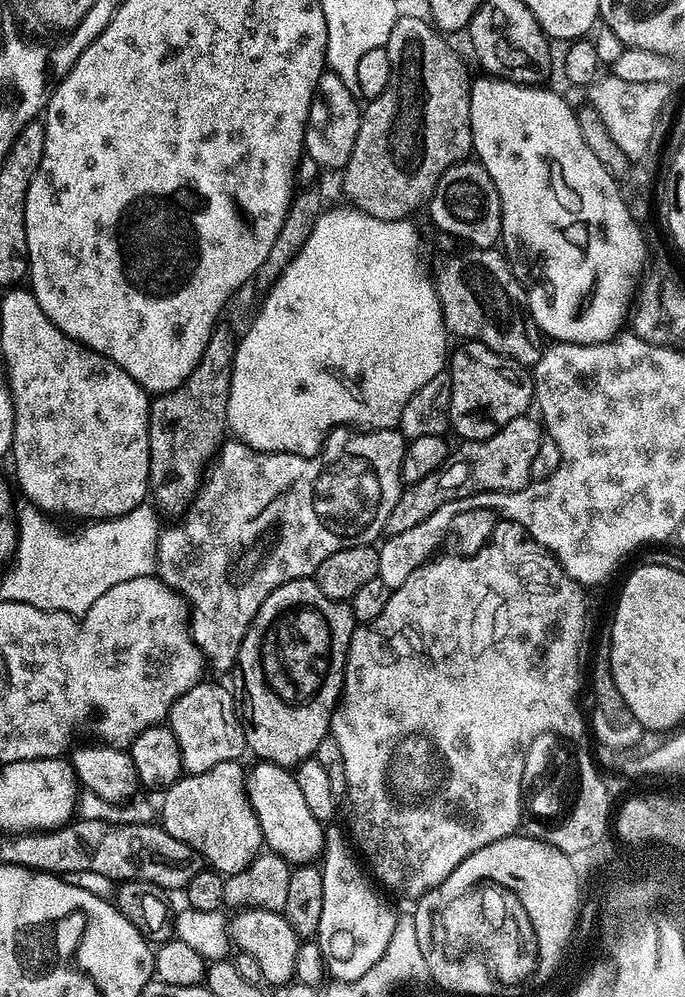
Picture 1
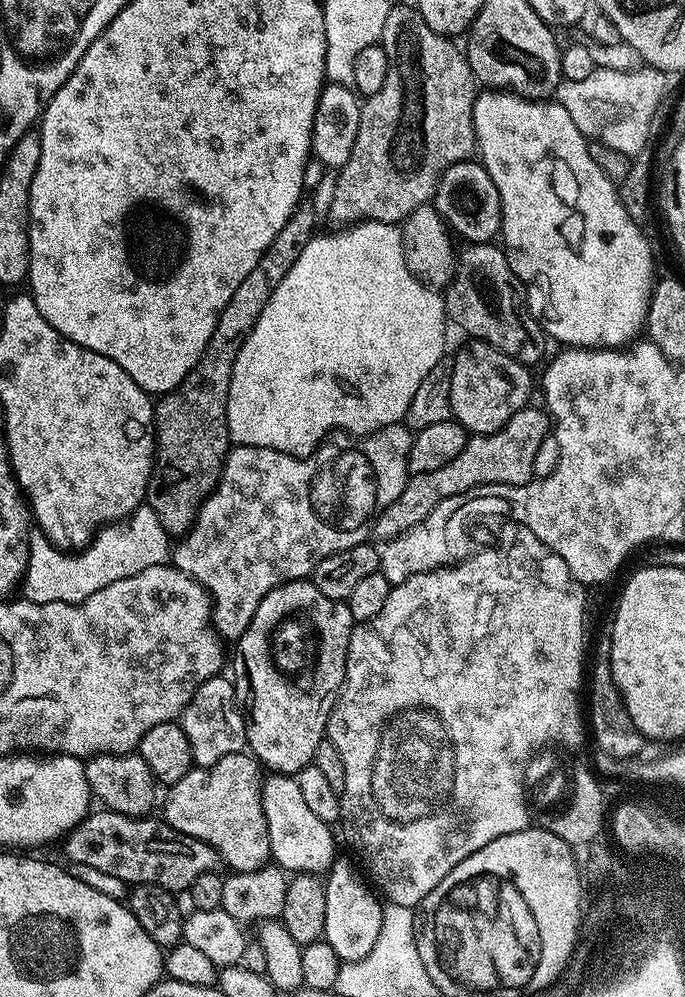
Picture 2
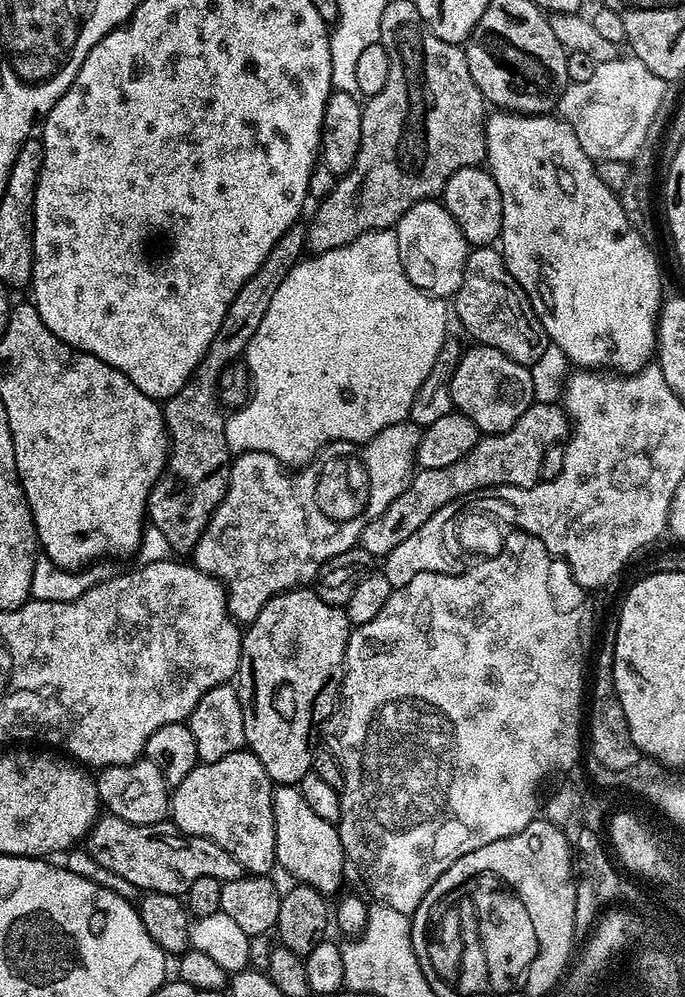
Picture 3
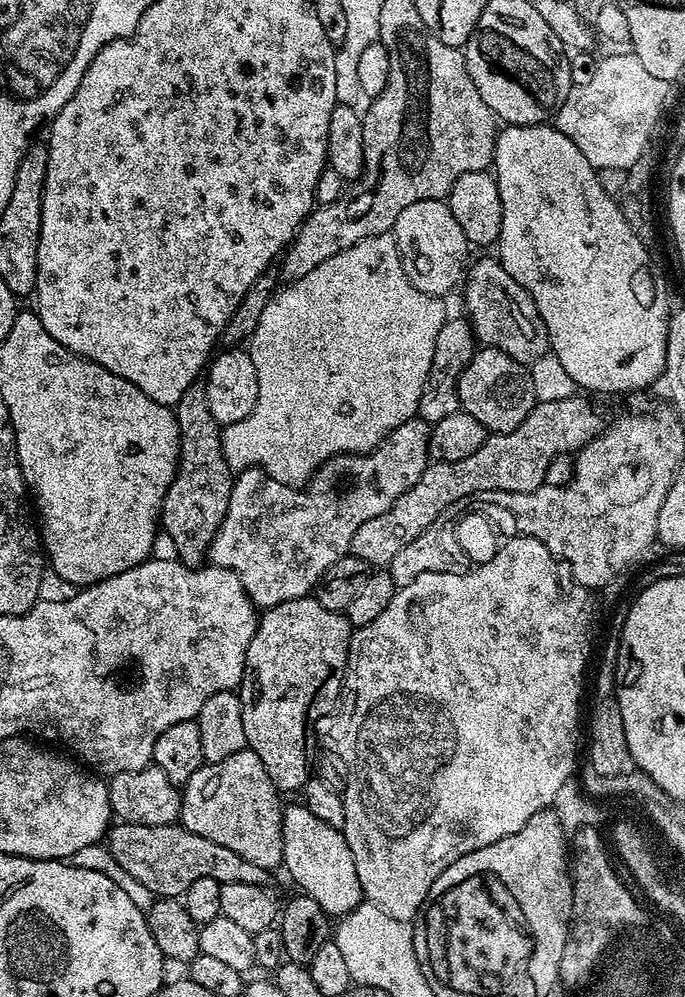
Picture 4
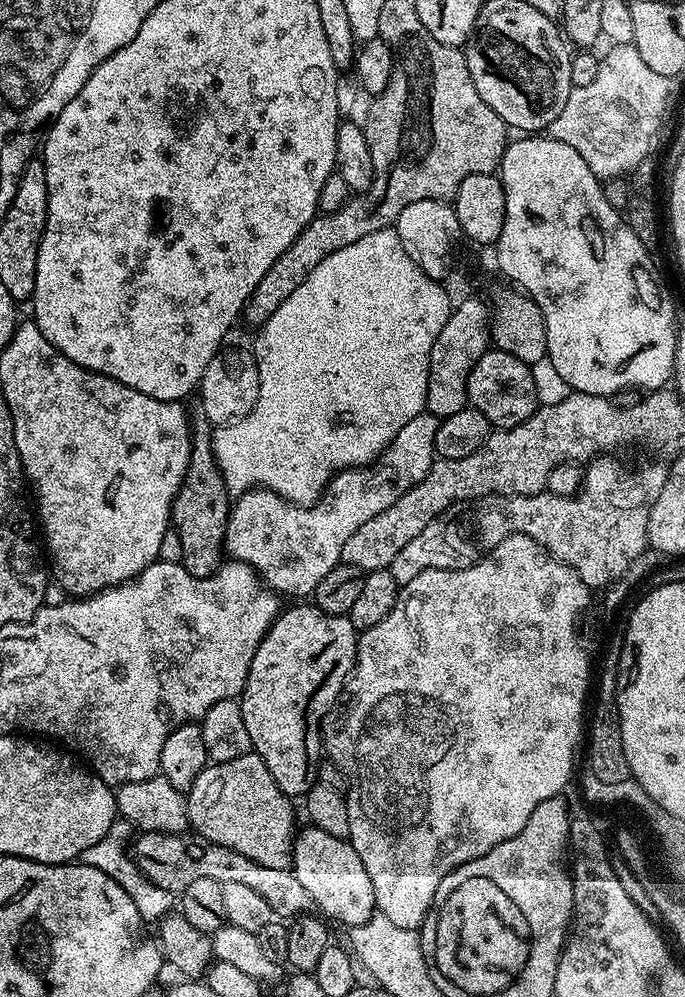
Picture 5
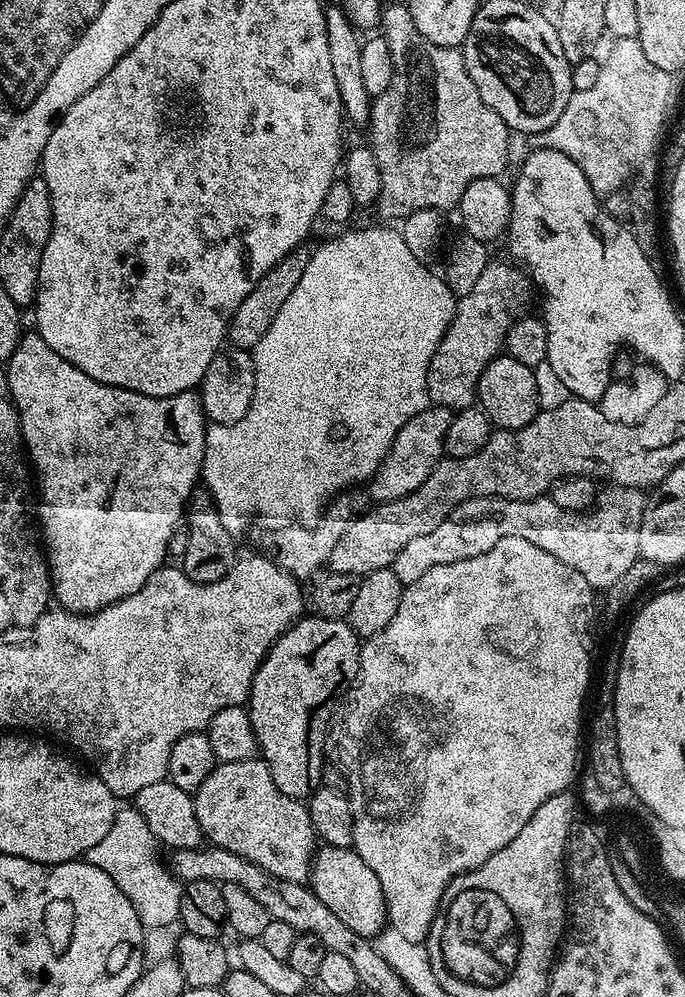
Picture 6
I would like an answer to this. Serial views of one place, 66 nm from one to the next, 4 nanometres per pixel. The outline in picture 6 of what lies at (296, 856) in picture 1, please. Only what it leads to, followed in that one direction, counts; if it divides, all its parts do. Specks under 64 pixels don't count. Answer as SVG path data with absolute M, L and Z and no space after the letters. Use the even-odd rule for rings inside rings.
M329 844L317 847L310 887L322 903L330 906L330 910L334 910L334 914L338 914L338 918L342 918L342 922L354 930L354 934L375 938L384 931L388 911L382 894L382 882L378 882L374 870L362 862L355 848L339 848Z

